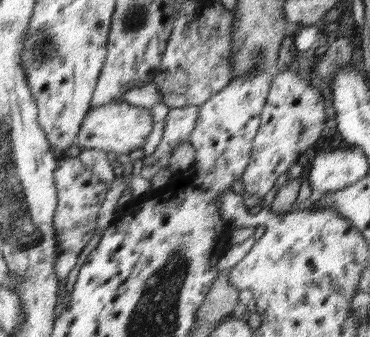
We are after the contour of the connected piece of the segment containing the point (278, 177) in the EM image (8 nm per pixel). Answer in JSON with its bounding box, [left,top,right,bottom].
[239,70,328,198]

